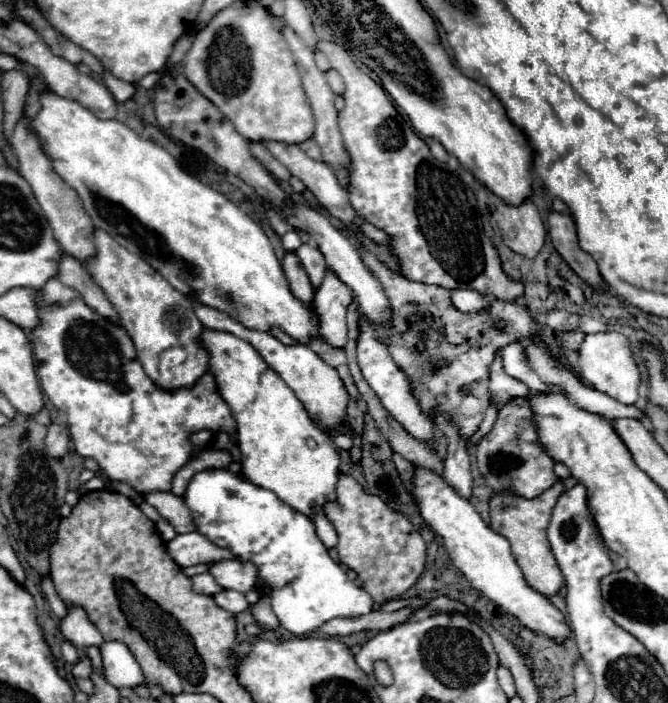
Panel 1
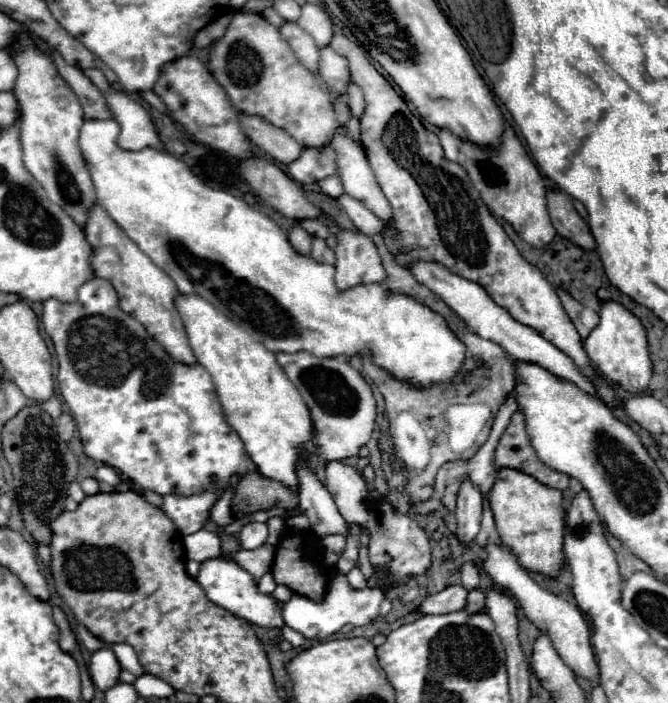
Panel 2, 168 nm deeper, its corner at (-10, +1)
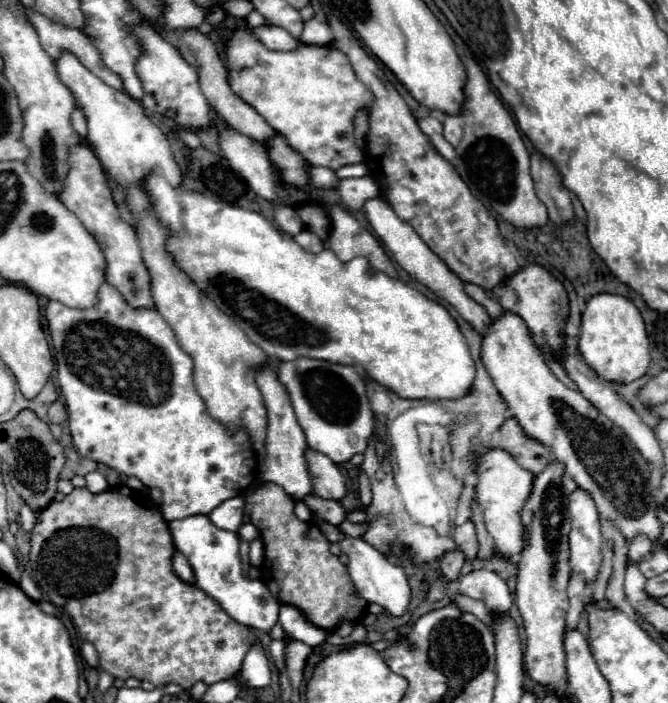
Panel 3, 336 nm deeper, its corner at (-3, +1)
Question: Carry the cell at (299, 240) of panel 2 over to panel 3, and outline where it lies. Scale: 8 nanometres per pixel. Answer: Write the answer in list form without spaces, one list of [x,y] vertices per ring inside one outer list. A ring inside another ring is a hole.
[[[274,204],[274,220],[290,236],[294,236],[296,232],[300,232],[304,228],[296,210],[292,206],[286,206],[286,204]]]

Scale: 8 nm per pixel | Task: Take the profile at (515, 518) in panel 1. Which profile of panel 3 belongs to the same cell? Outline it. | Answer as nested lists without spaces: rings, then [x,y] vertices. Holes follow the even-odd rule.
[[[490,448],[476,458],[476,472],[478,472],[478,484],[476,484],[476,502],[484,512],[484,524],[488,534],[494,538],[494,546],[504,556],[514,556],[520,552],[524,540],[522,532],[524,526],[520,522],[520,508],[524,500],[528,500],[532,490],[534,474],[520,468],[520,464],[502,448]]]

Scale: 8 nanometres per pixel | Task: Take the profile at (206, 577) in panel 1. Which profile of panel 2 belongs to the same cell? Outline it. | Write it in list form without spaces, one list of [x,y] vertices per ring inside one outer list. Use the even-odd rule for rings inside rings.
[[[213,558],[213,560],[205,560],[201,564],[197,582],[203,586],[207,598],[223,608],[227,608],[231,614],[257,624],[257,626],[265,626],[265,628],[278,628],[281,630],[285,640],[287,640],[293,648],[300,647],[304,644],[305,638],[297,631],[285,625],[282,617],[282,609],[277,608],[277,602],[269,596],[269,594],[261,594],[257,590],[257,584],[253,582],[251,574],[247,570],[243,570],[241,566],[237,566],[233,560],[223,560],[223,558]]]

